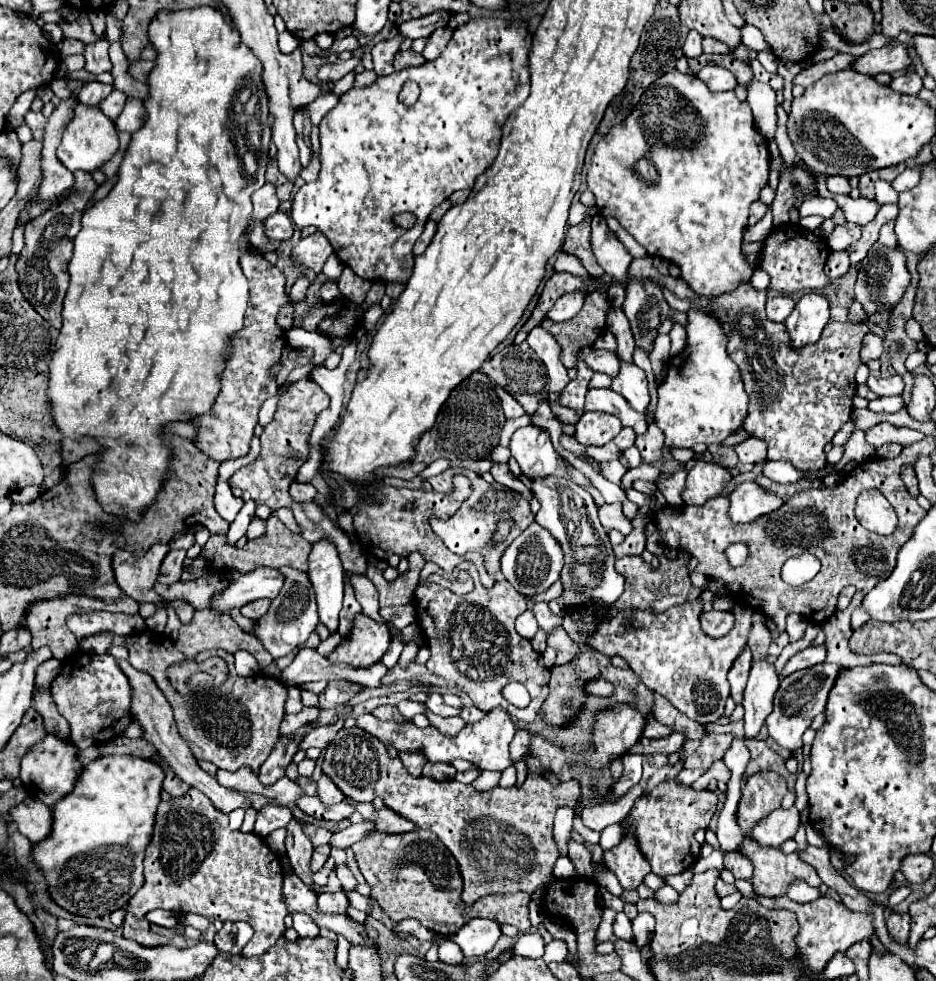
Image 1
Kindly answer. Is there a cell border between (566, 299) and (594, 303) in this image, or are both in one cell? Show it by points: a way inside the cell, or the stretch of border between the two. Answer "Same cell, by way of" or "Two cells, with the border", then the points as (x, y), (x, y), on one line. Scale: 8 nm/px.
Two cells, with the border (547, 317), (549, 317), (554, 323), (567, 322), (567, 320), (572, 320), (583, 309), (587, 294)

